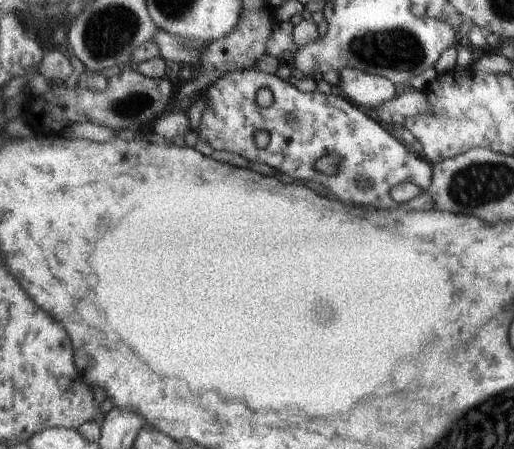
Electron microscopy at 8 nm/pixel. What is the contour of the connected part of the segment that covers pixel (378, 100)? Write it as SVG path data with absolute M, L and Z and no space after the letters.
M343 68L338 72L341 75L339 85L342 91L356 105L364 105L377 111L397 93L395 84L387 78L353 68Z

